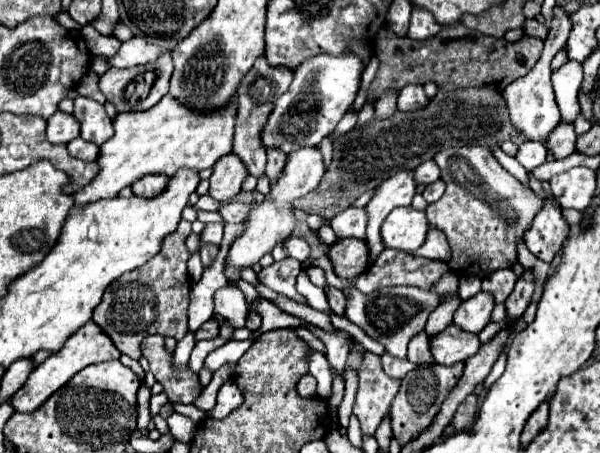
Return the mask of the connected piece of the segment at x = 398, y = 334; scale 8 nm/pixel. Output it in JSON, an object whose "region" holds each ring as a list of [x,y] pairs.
{"region":[[[447,272],[445,278],[441,278],[439,286],[433,288],[433,292],[417,290],[413,286],[395,286],[395,288],[383,288],[383,290],[367,296],[367,294],[361,294],[359,290],[353,290],[355,298],[347,306],[347,318],[353,324],[359,324],[367,336],[381,342],[385,346],[387,354],[403,360],[407,356],[407,344],[409,344],[411,336],[415,336],[415,332],[421,332],[425,328],[429,312],[437,306],[439,298],[443,294],[457,292],[457,284],[459,284],[457,274]]]}

